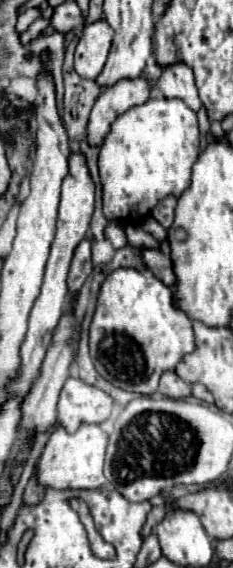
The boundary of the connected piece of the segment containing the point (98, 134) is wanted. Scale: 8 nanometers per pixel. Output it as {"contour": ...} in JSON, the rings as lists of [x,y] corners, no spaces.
{"contour":[[[144,77],[122,79],[112,87],[106,87],[88,119],[88,141],[90,145],[100,145],[112,125],[112,121],[126,113],[134,105],[142,105],[150,99],[150,83]]]}

